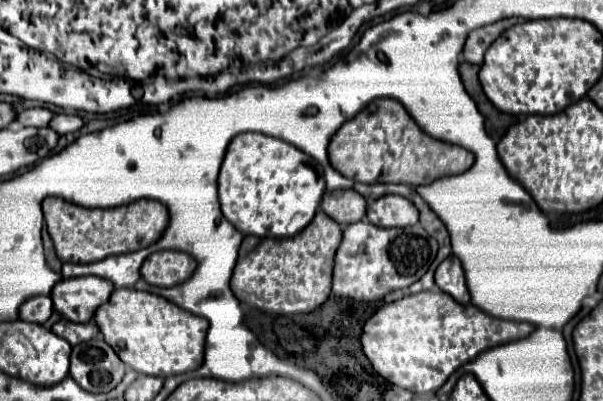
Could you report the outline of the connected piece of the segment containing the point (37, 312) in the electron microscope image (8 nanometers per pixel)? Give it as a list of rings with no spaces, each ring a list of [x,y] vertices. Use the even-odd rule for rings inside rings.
[[[39,295],[39,297],[27,299],[19,307],[19,319],[29,321],[29,323],[45,323],[51,317],[51,311],[53,311],[51,299],[45,295]]]

